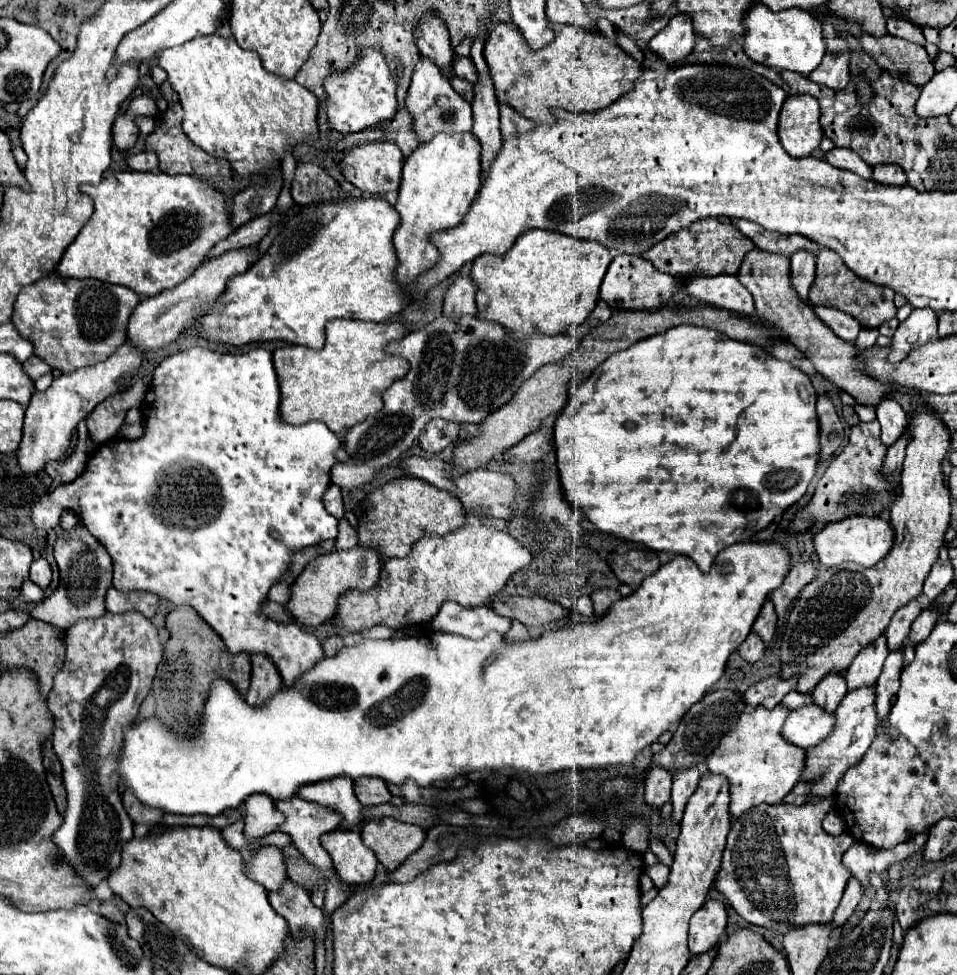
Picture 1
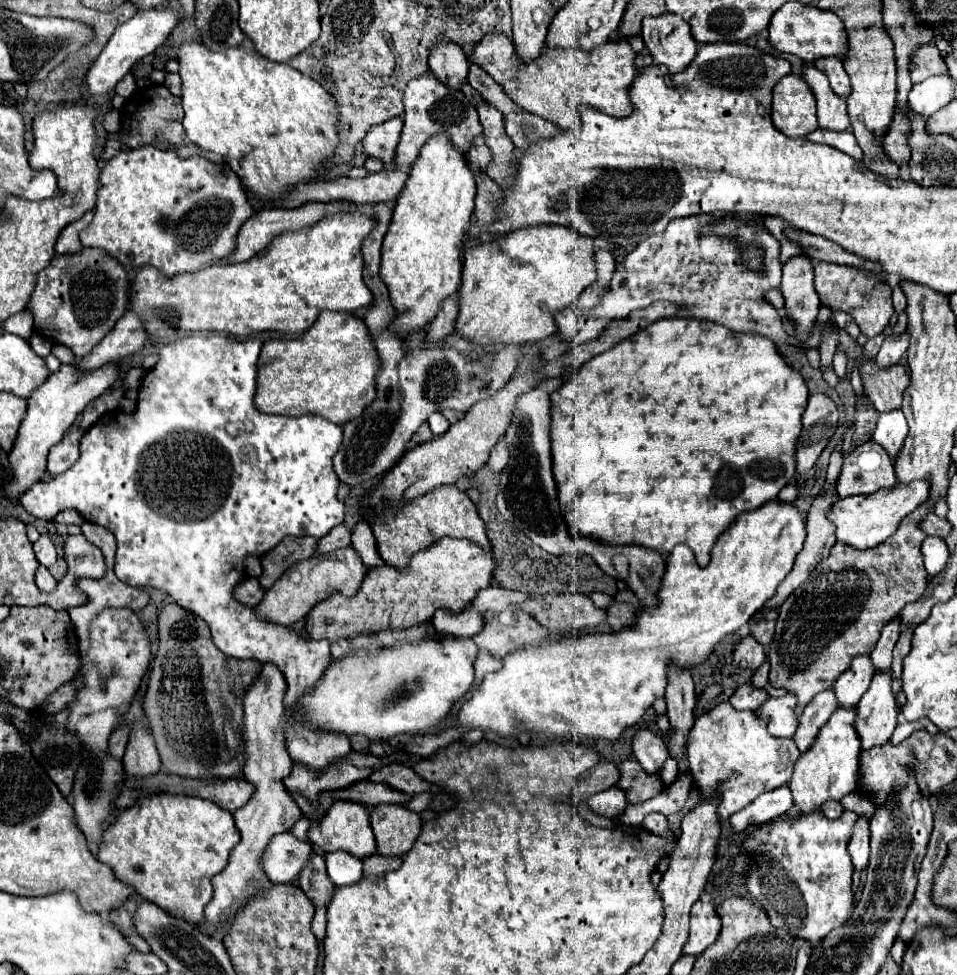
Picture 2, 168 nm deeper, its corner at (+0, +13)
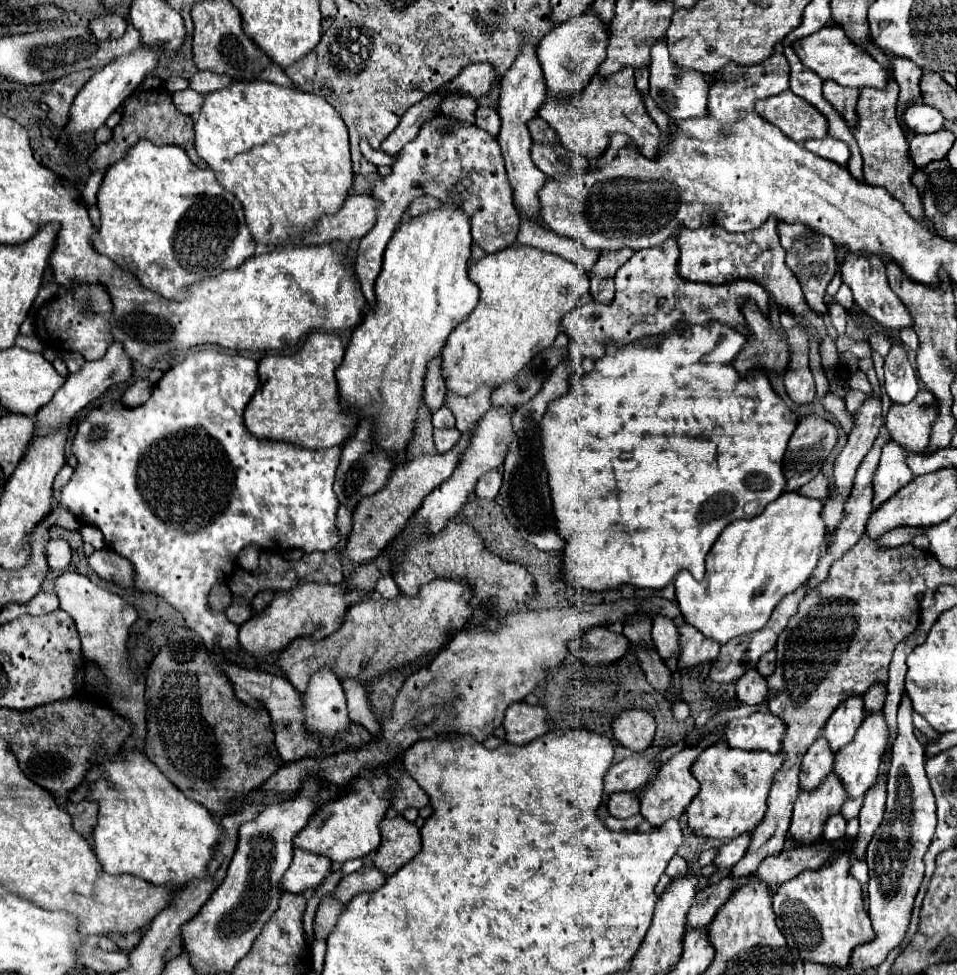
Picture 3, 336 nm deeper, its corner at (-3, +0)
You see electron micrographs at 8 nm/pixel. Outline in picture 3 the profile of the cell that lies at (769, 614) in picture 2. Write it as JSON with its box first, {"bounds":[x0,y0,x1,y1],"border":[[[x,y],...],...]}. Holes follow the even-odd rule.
{"bounds":[757,651,775,677],"border":[[[775,651],[763,655],[757,663],[757,671],[763,675],[763,677],[769,677],[773,671],[775,671]]]}

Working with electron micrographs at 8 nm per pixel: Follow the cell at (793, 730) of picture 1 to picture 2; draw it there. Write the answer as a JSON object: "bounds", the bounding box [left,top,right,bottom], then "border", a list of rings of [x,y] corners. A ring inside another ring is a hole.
{"bounds":[756,694,798,738],"border":[[[786,694],[782,698],[770,698],[764,706],[760,706],[756,712],[762,718],[768,718],[768,730],[772,736],[778,738],[792,738],[798,726],[798,716],[794,712],[796,696]]]}

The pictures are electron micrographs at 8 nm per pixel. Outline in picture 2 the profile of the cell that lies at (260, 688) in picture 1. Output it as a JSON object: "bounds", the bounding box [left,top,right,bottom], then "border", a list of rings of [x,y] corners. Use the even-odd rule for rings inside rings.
{"bounds":[206,662,302,924],"border":[[[266,662],[262,664],[262,670],[252,682],[252,686],[248,688],[248,692],[244,694],[244,734],[248,742],[246,756],[249,757],[246,757],[243,775],[247,781],[254,784],[254,794],[248,800],[248,804],[244,804],[242,808],[234,812],[234,820],[236,820],[242,840],[236,846],[236,850],[232,850],[228,866],[212,880],[214,898],[206,910],[208,924],[228,914],[228,906],[232,906],[232,902],[236,902],[236,898],[244,894],[244,886],[250,880],[256,880],[256,884],[264,888],[266,878],[264,878],[264,872],[260,870],[260,854],[264,852],[266,844],[270,842],[274,834],[286,832],[296,820],[302,818],[300,808],[283,783],[284,778],[290,774],[292,760],[288,758],[284,738],[278,732],[274,732],[284,714],[284,704],[282,704],[284,692],[286,692],[286,678],[282,676],[280,668]]]}

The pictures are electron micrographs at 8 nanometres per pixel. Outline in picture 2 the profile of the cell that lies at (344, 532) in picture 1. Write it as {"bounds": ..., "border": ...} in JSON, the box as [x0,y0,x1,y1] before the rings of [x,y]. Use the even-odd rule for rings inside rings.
{"bounds":[318,524,352,554],"border":[[[346,524],[336,526],[336,530],[330,530],[320,542],[318,542],[318,554],[328,554],[332,550],[340,550],[344,546],[348,546],[352,540],[350,530],[346,528]]]}

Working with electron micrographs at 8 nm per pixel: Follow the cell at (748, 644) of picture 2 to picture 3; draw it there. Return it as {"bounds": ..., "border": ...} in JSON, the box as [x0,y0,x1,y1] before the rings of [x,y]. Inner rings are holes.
{"bounds":[735,669,767,705],"border":[[[755,669],[747,671],[747,675],[743,675],[743,679],[735,683],[735,691],[737,691],[737,699],[745,705],[759,705],[767,701],[765,677],[761,677]]]}

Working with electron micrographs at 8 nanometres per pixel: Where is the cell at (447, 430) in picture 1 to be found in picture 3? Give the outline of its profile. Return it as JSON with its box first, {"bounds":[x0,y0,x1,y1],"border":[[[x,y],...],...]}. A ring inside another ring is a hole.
{"bounds":[433,429,461,453],"border":[[[435,429],[433,437],[435,437],[437,453],[447,453],[449,449],[455,447],[455,443],[457,443],[459,437],[461,437],[461,433],[459,433],[457,429]]]}

